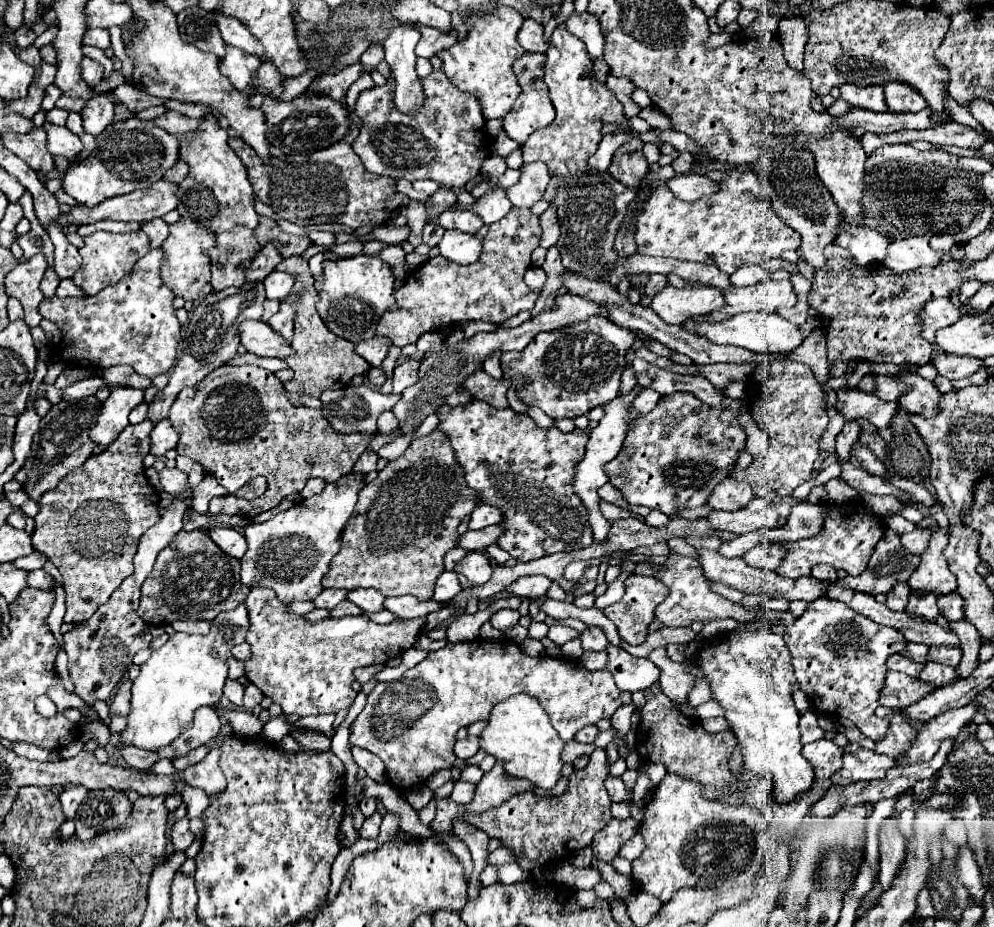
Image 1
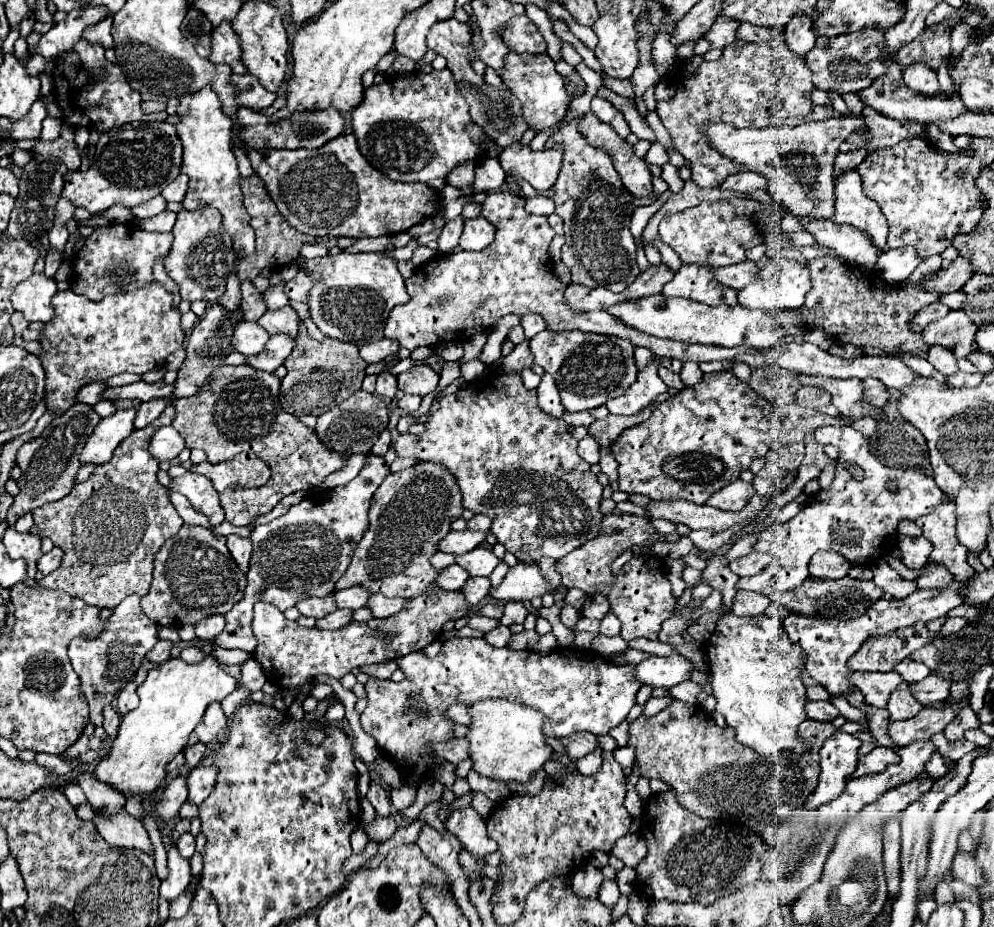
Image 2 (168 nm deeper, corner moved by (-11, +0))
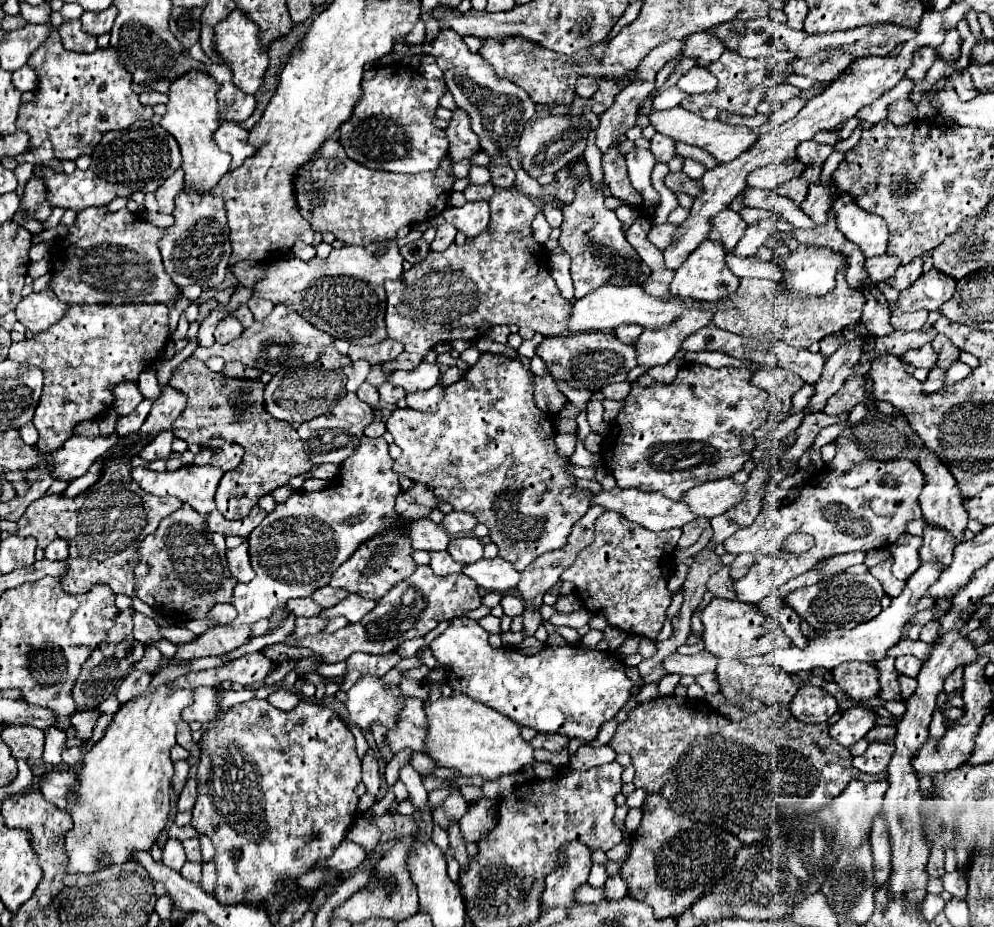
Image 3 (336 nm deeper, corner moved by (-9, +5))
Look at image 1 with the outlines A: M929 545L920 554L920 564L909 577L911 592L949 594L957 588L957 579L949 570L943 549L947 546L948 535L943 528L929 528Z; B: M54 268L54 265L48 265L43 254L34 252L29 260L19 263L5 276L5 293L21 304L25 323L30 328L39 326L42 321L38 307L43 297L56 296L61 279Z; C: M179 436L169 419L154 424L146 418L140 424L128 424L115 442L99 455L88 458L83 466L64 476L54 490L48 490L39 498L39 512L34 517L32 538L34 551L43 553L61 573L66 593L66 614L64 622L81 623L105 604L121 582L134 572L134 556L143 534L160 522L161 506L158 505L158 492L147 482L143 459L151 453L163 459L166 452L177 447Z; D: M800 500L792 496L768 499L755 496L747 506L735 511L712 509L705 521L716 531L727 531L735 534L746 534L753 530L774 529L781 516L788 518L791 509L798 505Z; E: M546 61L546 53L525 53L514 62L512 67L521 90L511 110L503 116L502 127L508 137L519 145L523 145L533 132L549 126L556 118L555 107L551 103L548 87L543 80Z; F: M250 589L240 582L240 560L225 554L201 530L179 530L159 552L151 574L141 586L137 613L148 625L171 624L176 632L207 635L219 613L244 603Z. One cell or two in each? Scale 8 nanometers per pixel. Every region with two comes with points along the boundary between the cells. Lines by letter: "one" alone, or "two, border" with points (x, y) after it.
A: one
B: two, border (49, 265), (38, 284), (44, 296)
C: two, border (155, 424), (149, 432), (149, 452)
D: one
E: one
F: two, border (211, 621), (204, 619), (176, 619), (171, 624)

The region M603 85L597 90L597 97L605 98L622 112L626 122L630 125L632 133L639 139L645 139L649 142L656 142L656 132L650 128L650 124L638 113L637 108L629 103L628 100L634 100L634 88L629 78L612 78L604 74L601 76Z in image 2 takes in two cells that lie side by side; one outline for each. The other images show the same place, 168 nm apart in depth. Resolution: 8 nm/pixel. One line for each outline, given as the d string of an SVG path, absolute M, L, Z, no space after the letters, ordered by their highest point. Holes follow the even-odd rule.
M607 74L602 75L601 78L603 85L613 90L616 94L619 94L620 97L623 97L626 100L630 99L635 101L636 94L634 94L634 88L632 88L632 83L629 78L622 80L621 78L609 77Z
M604 85L597 92L597 97L605 98L617 110L622 112L626 122L628 122L632 129L632 133L636 134L639 139L645 139L651 143L656 142L656 132L650 128L650 124L638 113L637 108L632 103L629 103L628 100L620 97L619 94L616 94Z

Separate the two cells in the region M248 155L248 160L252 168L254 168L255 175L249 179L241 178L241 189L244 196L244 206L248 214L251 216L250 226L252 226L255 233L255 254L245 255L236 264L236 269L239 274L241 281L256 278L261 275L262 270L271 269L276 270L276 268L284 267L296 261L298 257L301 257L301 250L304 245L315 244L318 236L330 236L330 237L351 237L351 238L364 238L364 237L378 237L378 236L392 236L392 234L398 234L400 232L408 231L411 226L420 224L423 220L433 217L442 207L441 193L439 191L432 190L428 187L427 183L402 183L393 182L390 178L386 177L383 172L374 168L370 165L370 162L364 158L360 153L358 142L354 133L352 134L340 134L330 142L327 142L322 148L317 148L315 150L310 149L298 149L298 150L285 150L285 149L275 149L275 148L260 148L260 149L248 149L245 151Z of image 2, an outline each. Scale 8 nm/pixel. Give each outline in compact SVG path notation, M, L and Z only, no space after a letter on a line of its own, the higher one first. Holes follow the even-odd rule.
M354 133L340 134L322 148L315 150L285 150L275 148L248 149L245 151L255 175L264 182L270 199L284 221L303 234L318 238L330 237L378 237L392 236L408 231L411 226L433 217L442 207L441 193L432 190L427 183L393 182L383 172L370 165L360 153Z
M254 175L249 179L241 178L241 189L244 196L244 206L246 206L247 212L251 216L250 226L252 226L255 233L256 248L255 254L243 256L236 264L241 281L256 278L261 275L264 269L276 270L276 268L291 264L298 257L301 257L301 250L304 245L317 242L317 238L303 234L303 232L296 230L284 221L284 217L276 209L260 177Z

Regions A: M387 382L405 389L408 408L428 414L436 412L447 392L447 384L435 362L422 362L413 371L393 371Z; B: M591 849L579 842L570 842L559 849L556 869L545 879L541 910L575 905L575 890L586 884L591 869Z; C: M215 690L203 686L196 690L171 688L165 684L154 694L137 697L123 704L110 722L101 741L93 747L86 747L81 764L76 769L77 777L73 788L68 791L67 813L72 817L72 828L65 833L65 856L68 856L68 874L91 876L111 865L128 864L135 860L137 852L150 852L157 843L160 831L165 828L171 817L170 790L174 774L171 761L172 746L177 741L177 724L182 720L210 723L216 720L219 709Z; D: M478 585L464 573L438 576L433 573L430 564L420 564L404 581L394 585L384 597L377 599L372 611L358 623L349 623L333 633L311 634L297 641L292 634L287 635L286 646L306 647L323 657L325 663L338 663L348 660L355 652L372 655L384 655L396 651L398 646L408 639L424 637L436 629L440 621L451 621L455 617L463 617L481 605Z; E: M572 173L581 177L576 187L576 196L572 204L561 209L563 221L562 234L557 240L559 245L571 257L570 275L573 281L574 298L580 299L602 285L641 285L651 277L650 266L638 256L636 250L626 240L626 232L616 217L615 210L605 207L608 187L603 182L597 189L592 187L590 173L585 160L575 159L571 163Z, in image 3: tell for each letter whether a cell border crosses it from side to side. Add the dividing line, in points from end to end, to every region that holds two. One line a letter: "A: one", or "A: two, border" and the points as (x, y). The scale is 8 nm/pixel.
A: two, border (441, 374), (431, 386), (407, 394)
B: one
C: two, border (193, 690), (191, 702), (180, 713), (181, 719)
D: one
E: one

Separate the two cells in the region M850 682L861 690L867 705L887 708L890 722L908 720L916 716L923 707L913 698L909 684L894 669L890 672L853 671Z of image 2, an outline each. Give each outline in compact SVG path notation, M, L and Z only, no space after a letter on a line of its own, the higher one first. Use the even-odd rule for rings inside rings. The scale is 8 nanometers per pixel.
M853 671L850 682L853 682L866 698L867 705L886 708L890 695L895 693L903 679L895 672L862 672Z
M902 681L899 688L895 690L895 693L890 695L890 699L886 705L890 714L890 722L908 720L916 716L922 707L923 705L919 704L916 698L913 698L909 684L905 681Z

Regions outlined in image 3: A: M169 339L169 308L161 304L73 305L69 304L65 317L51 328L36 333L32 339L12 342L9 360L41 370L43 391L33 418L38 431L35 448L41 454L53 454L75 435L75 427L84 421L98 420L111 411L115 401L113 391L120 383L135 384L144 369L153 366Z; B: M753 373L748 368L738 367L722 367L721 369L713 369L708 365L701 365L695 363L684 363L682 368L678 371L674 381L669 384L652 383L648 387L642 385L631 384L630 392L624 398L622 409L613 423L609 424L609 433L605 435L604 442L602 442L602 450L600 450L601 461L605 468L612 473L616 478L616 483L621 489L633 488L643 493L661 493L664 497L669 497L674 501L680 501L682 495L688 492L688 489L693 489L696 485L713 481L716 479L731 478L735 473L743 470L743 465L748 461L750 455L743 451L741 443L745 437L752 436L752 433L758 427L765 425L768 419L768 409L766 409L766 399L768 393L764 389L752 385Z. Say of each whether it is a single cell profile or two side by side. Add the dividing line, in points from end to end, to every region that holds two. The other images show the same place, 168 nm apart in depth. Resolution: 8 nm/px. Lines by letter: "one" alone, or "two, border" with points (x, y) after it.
A: one
B: one

